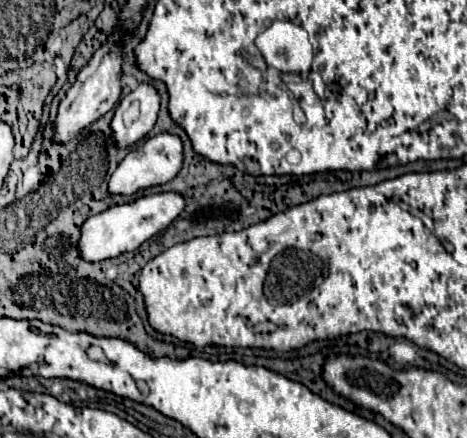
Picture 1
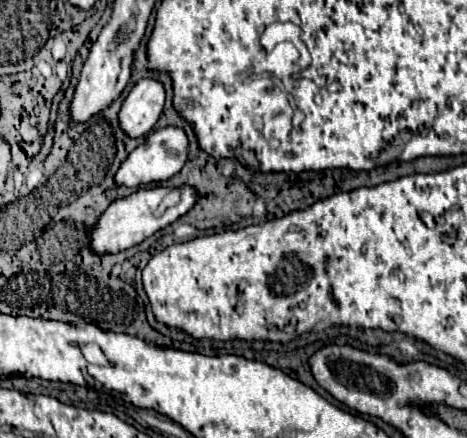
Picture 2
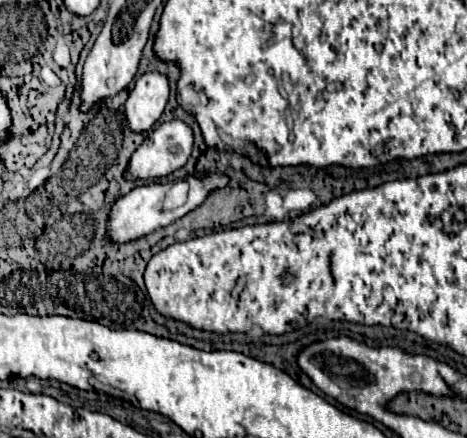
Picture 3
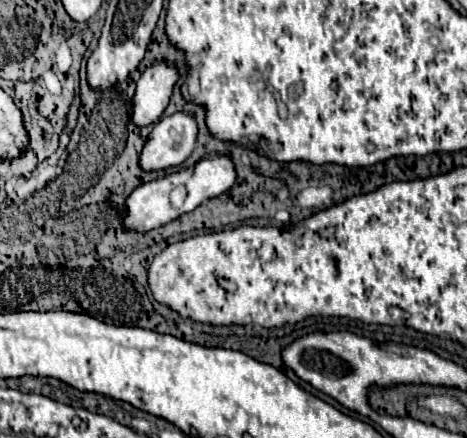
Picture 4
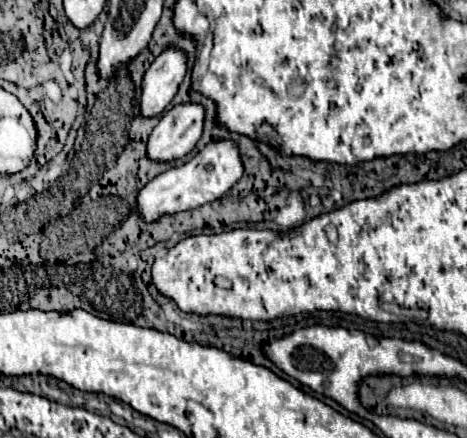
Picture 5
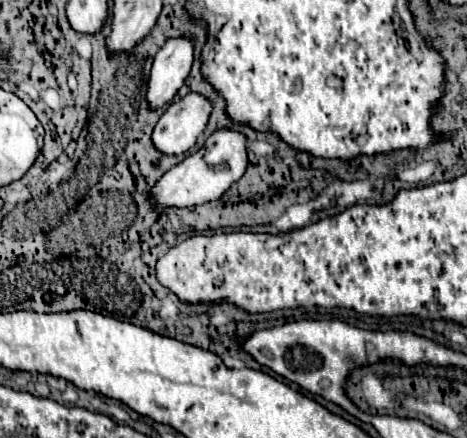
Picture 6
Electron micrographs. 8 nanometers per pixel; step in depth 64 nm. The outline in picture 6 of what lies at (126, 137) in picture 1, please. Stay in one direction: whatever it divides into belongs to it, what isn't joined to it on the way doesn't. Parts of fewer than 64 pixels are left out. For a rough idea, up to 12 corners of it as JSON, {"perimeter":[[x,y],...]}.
{"perimeter":[[170,38],[154,58],[146,102],[170,104],[190,74],[190,38]]}

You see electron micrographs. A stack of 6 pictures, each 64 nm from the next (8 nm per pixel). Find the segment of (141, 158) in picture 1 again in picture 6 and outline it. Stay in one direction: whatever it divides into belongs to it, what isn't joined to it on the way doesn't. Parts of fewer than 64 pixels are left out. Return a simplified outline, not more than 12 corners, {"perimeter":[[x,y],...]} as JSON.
{"perimeter":[[194,92],[172,102],[152,132],[166,156],[188,152],[210,102]]}

